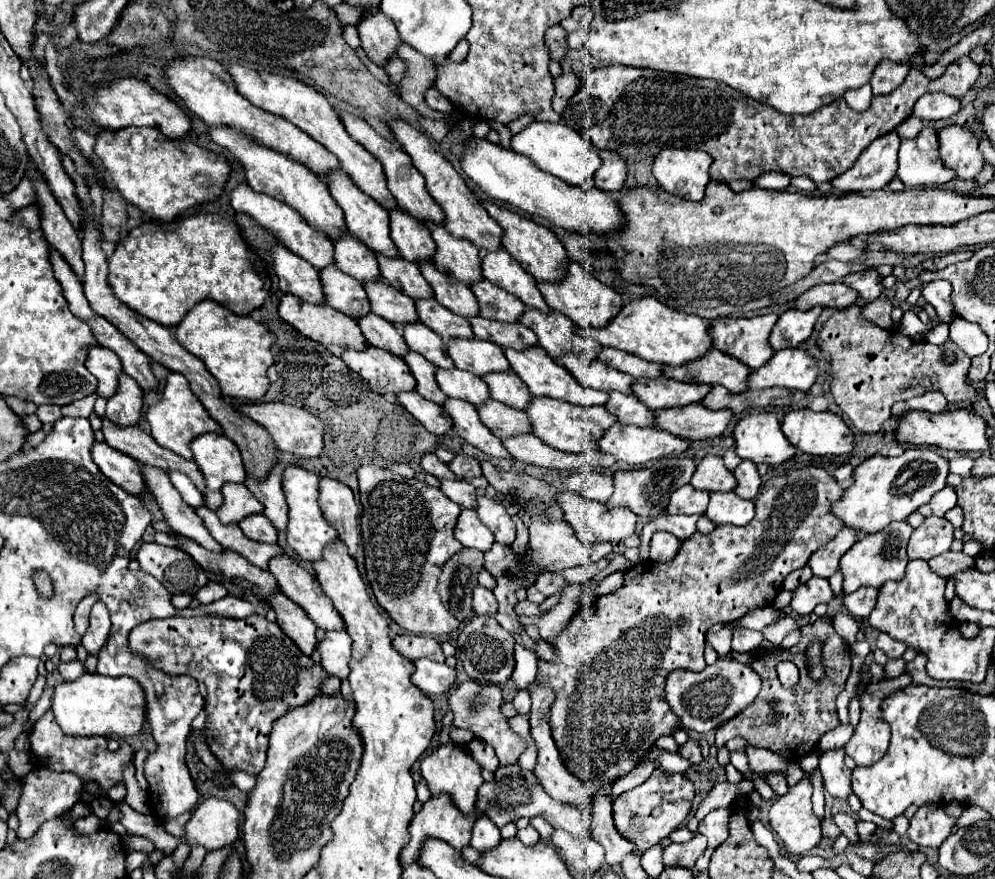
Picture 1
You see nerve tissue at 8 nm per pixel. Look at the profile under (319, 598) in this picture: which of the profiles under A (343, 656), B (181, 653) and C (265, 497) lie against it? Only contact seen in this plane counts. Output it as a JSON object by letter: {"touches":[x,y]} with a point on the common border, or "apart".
{"A":{"touches":[335,630]},"B":"apart","C":"apart"}

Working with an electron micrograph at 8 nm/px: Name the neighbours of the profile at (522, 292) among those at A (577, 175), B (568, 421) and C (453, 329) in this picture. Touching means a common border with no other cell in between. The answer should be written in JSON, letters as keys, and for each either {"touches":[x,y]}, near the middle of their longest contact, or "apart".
{"A":"apart","B":"apart","C":"apart"}

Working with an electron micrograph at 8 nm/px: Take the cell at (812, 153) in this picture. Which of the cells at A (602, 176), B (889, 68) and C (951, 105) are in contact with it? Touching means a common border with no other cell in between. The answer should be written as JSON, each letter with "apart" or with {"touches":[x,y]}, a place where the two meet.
{"A":{"touches":[612,151]},"B":{"touches":[898,86]},"C":{"touches":[933,92]}}

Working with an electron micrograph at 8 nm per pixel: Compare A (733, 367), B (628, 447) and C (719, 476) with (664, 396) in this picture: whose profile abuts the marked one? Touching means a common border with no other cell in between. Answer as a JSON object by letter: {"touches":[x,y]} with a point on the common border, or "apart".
{"A":{"touches":[687,382]},"B":"apart","C":"apart"}

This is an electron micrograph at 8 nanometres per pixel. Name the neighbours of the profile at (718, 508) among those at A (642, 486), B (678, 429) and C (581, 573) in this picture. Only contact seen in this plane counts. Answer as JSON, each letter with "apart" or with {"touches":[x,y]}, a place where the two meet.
{"A":"apart","B":"apart","C":"apart"}

